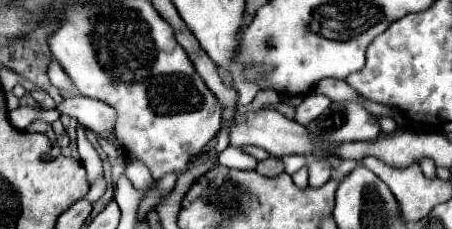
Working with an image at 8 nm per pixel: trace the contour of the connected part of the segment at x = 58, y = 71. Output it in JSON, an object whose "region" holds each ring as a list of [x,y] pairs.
{"region":[[[52,61],[49,65],[48,75],[51,83],[60,90],[65,89],[65,86],[69,86],[71,83],[68,75],[56,61]]]}

